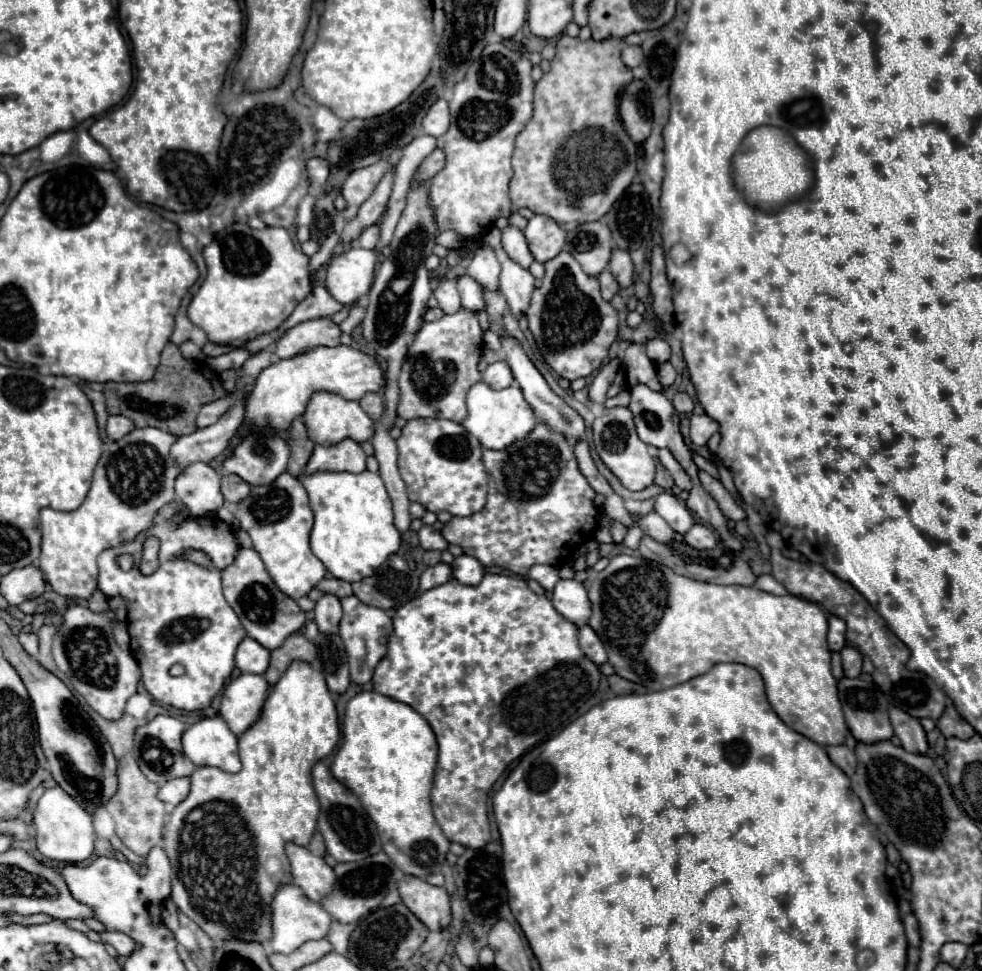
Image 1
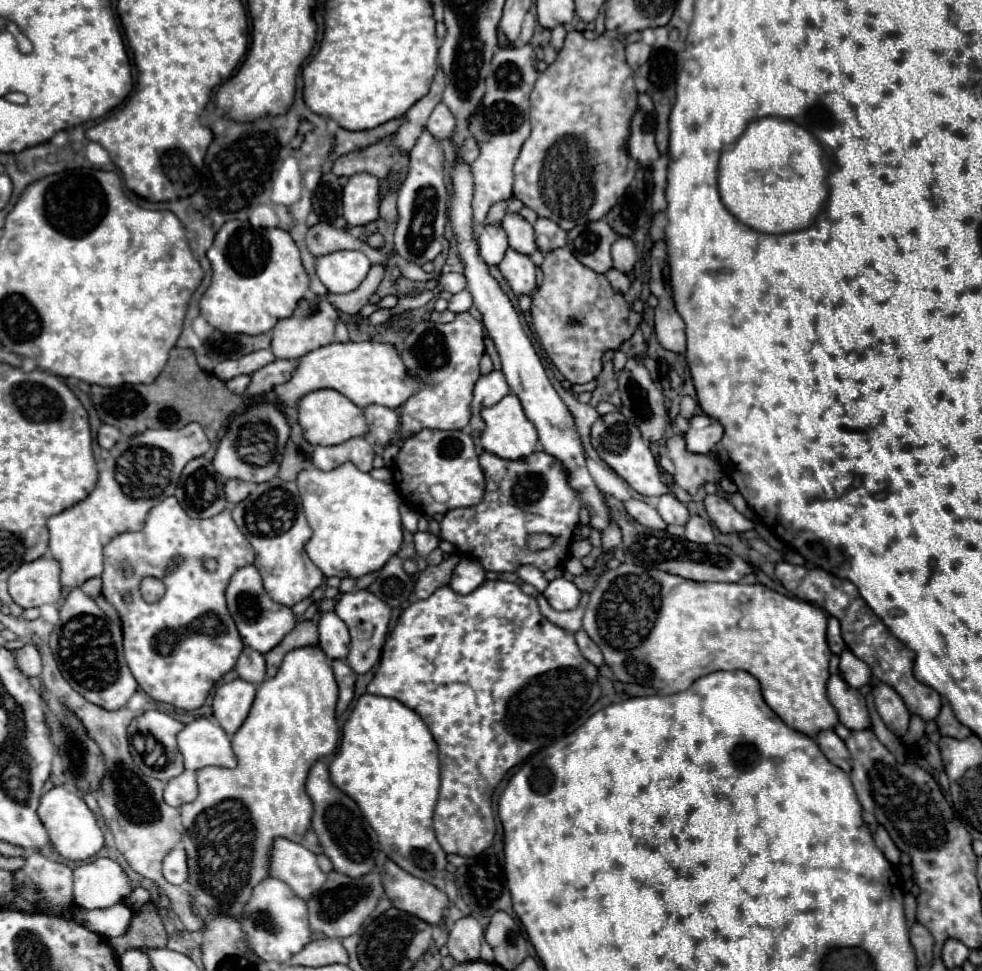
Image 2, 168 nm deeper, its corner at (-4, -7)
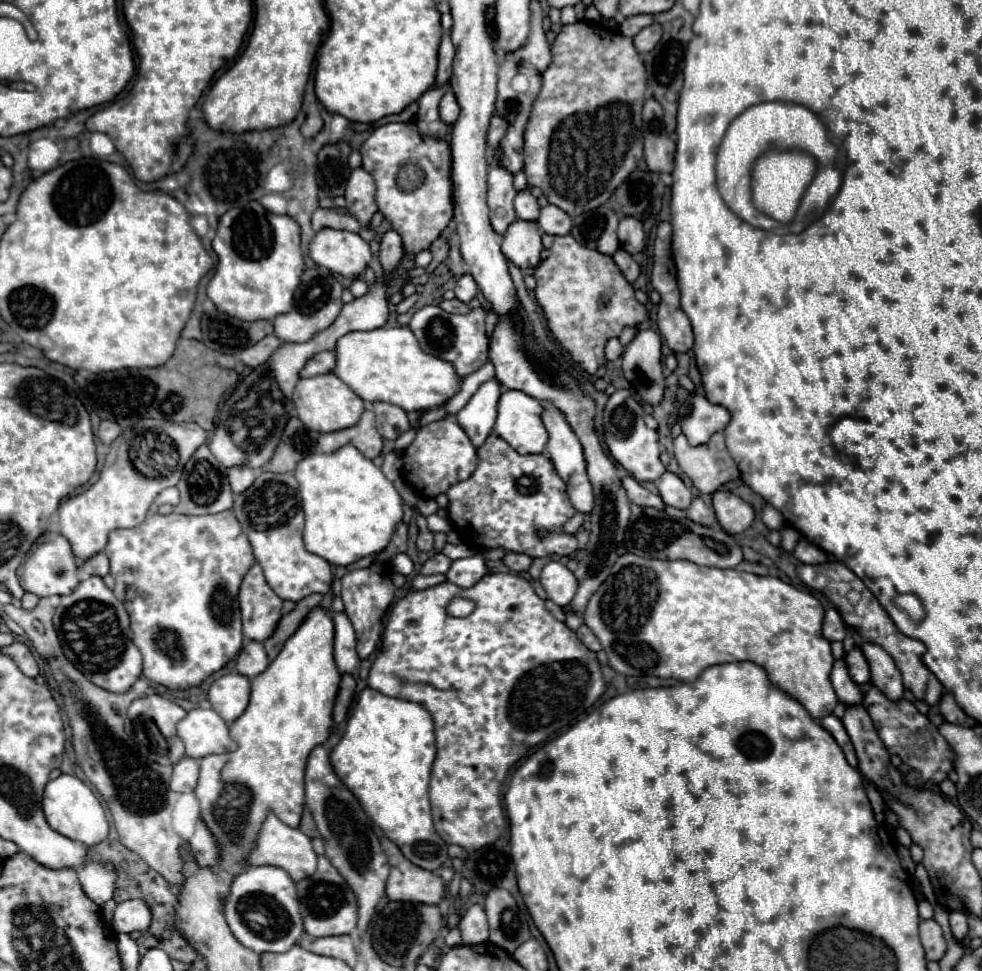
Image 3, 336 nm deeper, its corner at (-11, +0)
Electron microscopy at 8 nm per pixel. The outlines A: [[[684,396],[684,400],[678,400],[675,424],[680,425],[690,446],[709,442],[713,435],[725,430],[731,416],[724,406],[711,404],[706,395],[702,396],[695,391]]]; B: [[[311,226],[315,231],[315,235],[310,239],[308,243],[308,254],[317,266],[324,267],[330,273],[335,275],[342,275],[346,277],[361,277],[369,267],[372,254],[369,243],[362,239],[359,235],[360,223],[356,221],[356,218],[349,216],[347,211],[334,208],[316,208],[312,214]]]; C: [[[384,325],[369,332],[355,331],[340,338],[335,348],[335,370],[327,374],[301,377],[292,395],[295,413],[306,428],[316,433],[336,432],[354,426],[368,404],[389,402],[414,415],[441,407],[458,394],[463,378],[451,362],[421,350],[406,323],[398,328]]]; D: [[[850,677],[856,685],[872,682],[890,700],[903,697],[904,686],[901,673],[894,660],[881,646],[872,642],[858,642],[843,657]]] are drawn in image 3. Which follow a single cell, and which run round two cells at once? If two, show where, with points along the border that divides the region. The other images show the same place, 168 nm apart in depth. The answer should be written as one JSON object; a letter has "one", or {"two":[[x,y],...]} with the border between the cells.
{"A":"one","B":{"two":[[315,231],[324,227],[332,227],[348,229],[358,233]]},"C":{"two":[[332,373],[335,373],[366,405]]},"D":{"two":[[858,643],[859,649],[869,667],[871,681]]}}

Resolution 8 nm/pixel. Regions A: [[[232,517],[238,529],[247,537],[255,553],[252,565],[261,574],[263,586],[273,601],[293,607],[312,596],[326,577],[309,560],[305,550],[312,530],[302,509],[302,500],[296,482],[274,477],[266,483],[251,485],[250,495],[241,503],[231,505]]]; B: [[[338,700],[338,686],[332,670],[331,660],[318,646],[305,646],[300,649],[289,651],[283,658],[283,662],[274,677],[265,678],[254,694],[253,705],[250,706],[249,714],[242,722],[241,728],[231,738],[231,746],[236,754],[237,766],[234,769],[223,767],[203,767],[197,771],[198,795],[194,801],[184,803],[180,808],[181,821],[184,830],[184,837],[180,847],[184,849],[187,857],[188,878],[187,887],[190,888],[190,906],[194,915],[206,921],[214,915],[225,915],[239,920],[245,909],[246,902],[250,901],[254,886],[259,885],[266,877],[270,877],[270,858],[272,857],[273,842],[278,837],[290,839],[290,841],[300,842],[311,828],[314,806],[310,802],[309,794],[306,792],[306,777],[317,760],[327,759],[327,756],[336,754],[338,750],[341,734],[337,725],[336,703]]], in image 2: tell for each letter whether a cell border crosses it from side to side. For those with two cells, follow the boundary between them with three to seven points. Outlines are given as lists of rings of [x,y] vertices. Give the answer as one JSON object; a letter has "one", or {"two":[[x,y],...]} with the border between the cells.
{"A":"one","B":"one"}

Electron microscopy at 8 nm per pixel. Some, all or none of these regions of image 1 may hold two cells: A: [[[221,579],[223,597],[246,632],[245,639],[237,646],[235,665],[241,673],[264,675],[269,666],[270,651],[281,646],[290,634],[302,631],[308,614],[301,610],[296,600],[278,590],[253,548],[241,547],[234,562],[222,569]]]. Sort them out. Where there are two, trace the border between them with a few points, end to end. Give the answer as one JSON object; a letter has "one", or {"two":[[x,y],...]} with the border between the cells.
{"A":{"two":[[246,637],[252,637],[269,651]]}}

